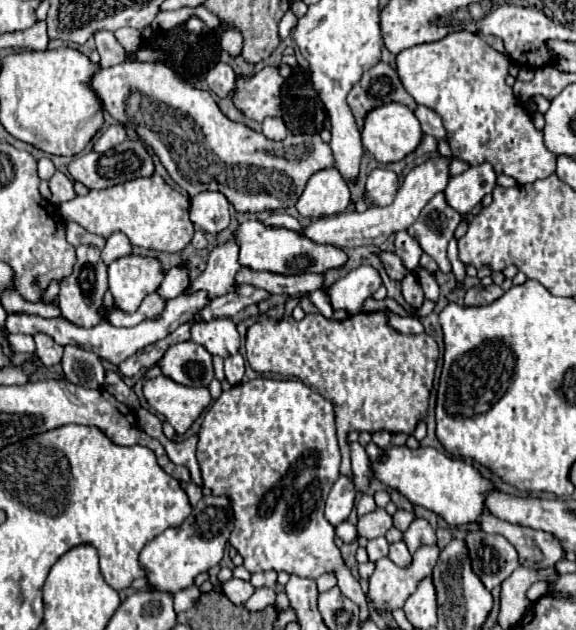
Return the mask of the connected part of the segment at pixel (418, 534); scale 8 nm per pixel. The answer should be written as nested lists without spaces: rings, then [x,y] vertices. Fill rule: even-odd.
[[[414,519],[412,525],[404,533],[404,543],[414,553],[422,545],[434,545],[436,543],[436,533],[434,533],[434,529],[430,527],[428,521]]]

